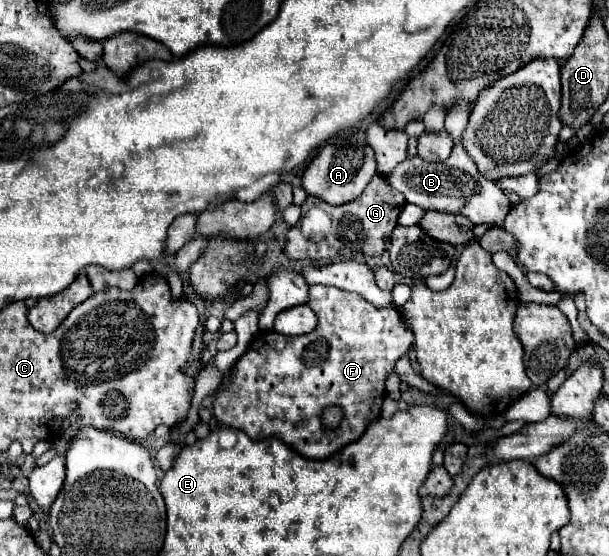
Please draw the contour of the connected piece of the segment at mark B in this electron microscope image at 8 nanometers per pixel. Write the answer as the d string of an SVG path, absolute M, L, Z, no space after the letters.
M458 102L458 106L454 106L454 110L446 114L446 132L454 140L452 154L446 162L426 162L426 160L420 160L418 156L412 160L406 158L404 164L398 164L394 172L390 172L386 178L396 190L404 194L408 204L416 204L426 210L434 208L440 212L462 214L470 218L474 224L484 222L492 226L502 226L504 218L510 212L510 200L506 198L506 194L498 188L494 180L488 180L486 176L480 174L474 160L462 146L462 132L466 130L466 122L470 116L468 112L470 112L468 106L462 106L462 102Z

